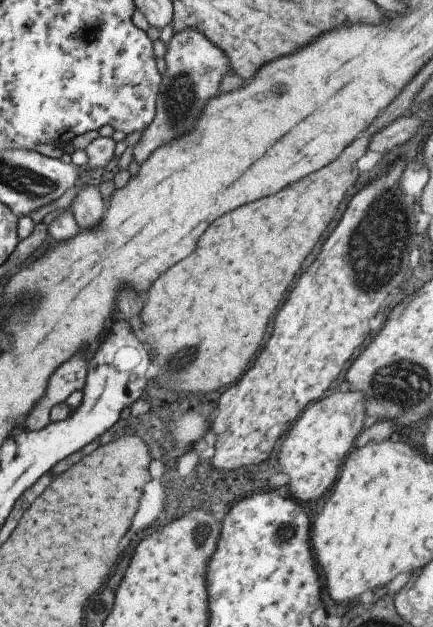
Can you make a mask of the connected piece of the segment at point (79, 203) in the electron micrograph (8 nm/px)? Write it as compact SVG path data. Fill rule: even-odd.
M91 185L77 194L77 197L70 203L71 213L79 230L93 230L99 220L103 218L103 204L99 198L97 187Z

